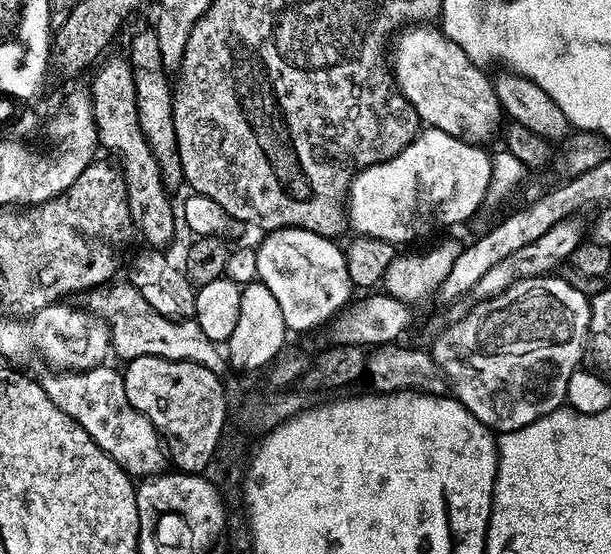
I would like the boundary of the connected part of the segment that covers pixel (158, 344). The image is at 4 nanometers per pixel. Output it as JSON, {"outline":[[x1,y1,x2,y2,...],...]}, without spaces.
{"outline":[[128,282,91,292,89,307,95,314,105,318,113,351,121,361,150,355,164,359,186,359,211,369,211,373,219,377,224,376,224,371,227,370,227,359,222,348,204,335,195,318,169,318,160,315]]}

